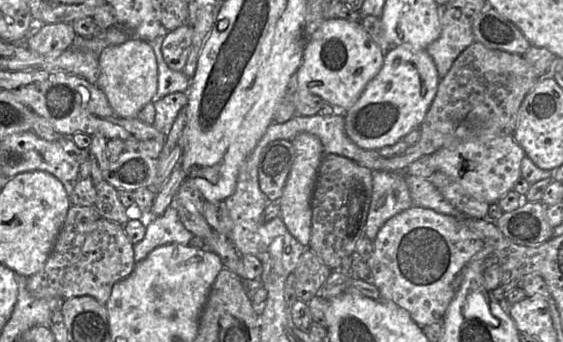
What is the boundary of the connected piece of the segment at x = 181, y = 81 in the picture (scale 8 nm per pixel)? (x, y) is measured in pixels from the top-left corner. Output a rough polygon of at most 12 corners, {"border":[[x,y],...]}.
{"border":[[162,27],[147,41],[158,66],[154,102],[174,92],[188,93],[191,82],[183,71],[170,69],[161,45],[168,31]]}

